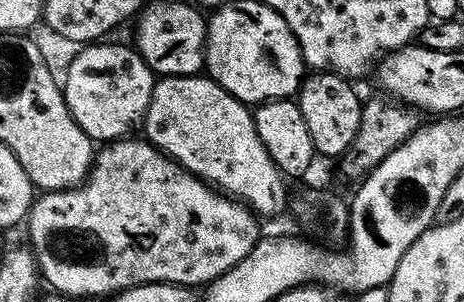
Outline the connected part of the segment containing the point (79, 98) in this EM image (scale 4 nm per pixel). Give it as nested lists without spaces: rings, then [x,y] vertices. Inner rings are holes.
[[[93,42],[81,47],[70,63],[64,101],[78,126],[94,142],[111,142],[129,135],[132,127],[143,121],[150,106],[152,87],[157,82],[152,68],[135,47],[124,44]]]

